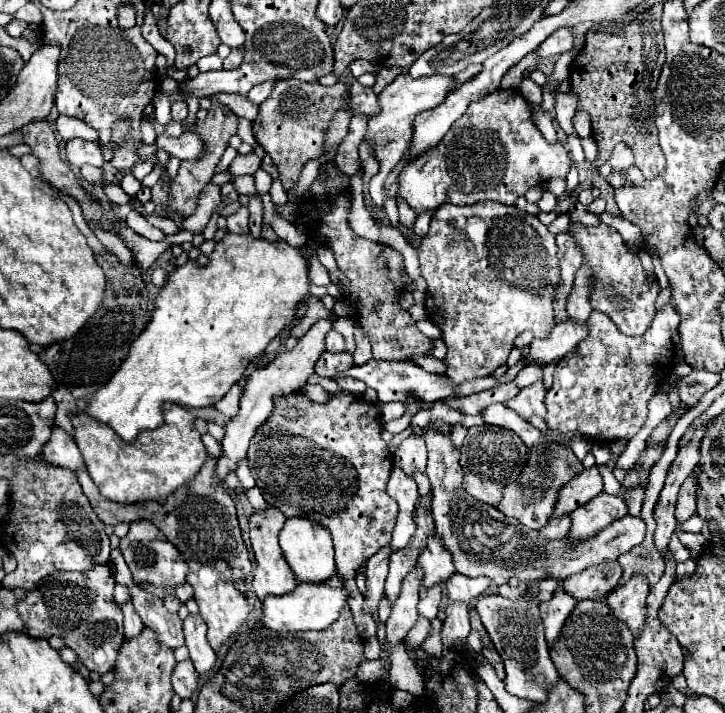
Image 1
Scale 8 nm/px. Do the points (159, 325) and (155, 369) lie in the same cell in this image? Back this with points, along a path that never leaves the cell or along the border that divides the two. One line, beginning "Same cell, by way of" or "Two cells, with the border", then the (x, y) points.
Same cell, by way of (162, 347)

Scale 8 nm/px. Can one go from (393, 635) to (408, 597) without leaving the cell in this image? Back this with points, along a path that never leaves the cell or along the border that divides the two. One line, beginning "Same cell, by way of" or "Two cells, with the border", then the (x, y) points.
Same cell, by way of (400, 617)

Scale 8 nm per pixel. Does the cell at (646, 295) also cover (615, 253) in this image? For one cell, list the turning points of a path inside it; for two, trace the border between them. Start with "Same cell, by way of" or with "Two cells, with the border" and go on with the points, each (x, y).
Same cell, by way of (648, 300), (638, 303), (629, 287), (617, 270)

